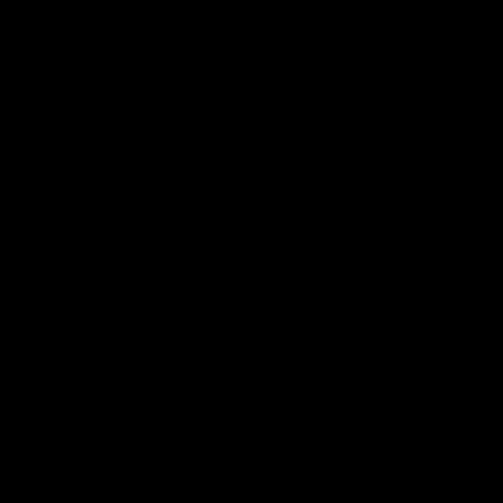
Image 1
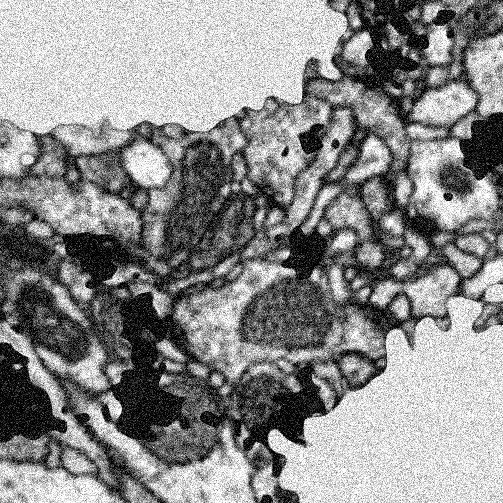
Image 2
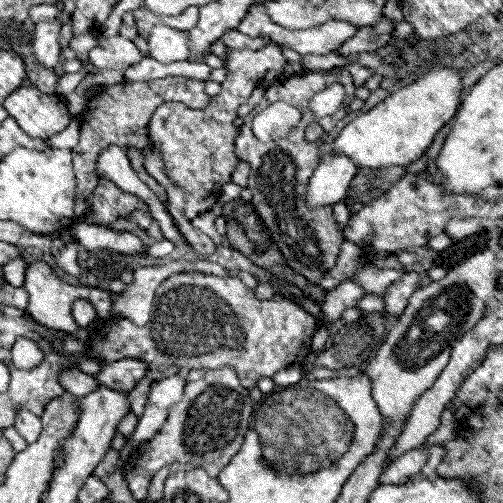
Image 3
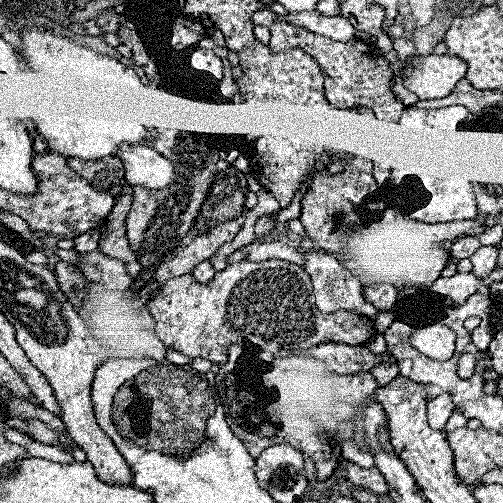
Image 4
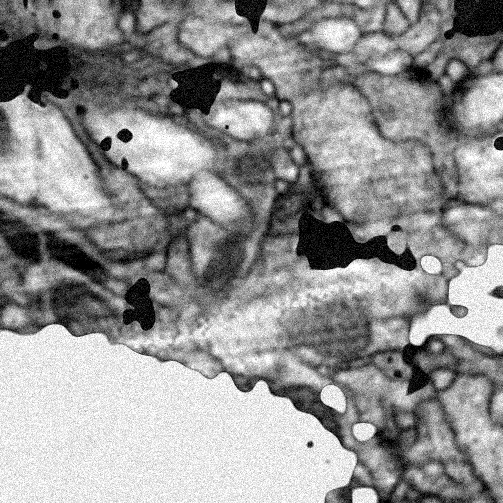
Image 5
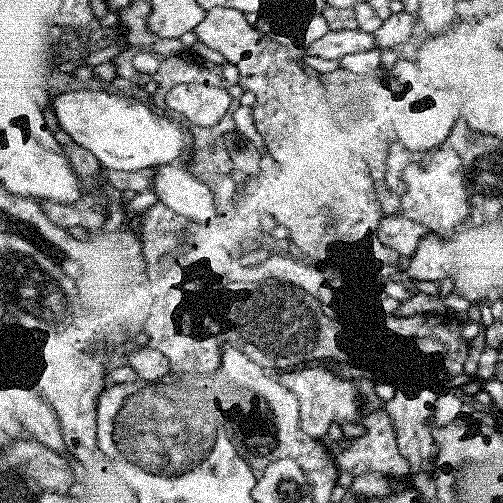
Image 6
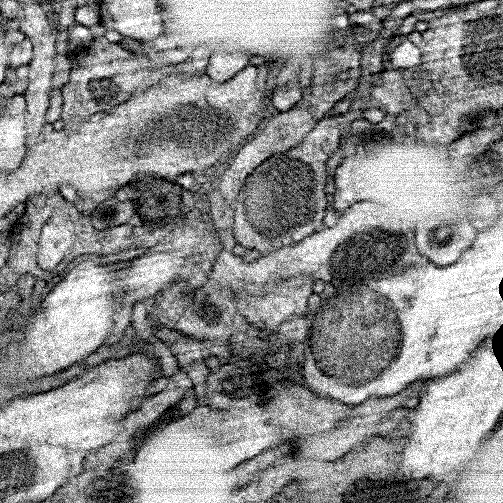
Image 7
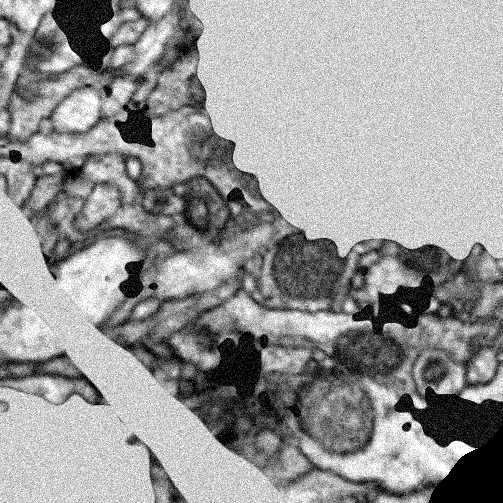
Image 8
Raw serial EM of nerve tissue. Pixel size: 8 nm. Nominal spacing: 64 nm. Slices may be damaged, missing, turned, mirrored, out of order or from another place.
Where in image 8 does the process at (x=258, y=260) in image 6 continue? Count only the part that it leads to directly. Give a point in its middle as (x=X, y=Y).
(x=254, y=270)

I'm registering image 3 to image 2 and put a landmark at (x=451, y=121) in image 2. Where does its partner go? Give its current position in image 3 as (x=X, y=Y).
(x=29, y=128)

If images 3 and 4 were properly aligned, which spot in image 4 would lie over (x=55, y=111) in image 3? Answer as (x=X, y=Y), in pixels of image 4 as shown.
(x=417, y=73)

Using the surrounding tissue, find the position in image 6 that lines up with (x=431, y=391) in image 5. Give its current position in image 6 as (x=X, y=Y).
(x=375, y=400)

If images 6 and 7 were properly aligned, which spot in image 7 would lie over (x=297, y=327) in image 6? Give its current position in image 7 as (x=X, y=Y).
(x=292, y=182)

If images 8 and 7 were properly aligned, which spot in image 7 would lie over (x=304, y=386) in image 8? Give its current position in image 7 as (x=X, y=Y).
(x=313, y=327)

